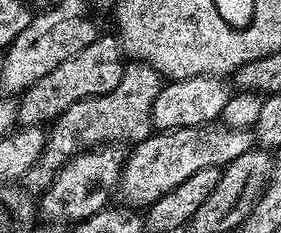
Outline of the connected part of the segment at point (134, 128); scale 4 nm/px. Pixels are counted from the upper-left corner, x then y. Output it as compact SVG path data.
M126 62L123 77L119 77L119 85L115 85L111 93L75 101L71 109L67 109L58 119L53 120L47 131L43 153L37 164L25 174L24 182L30 188L47 188L67 161L91 150L92 147L126 145L125 143L136 145L149 138L154 130L151 109L162 86L163 77L150 63Z

